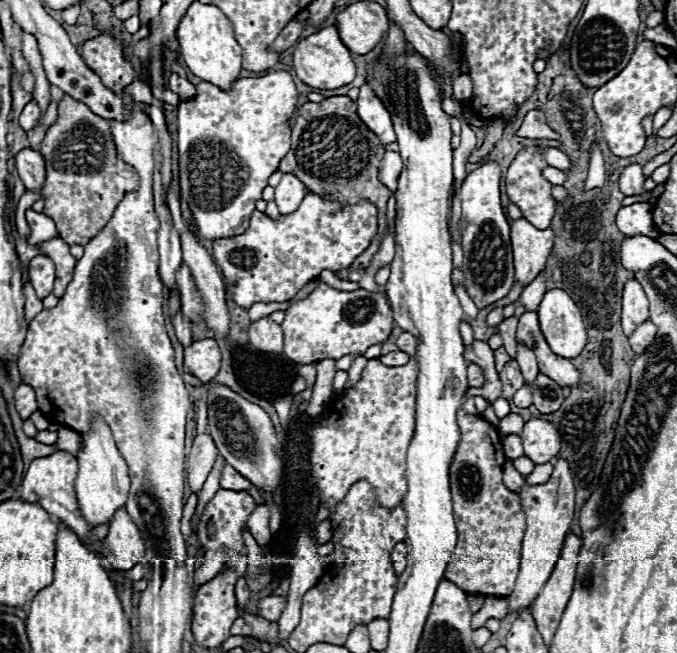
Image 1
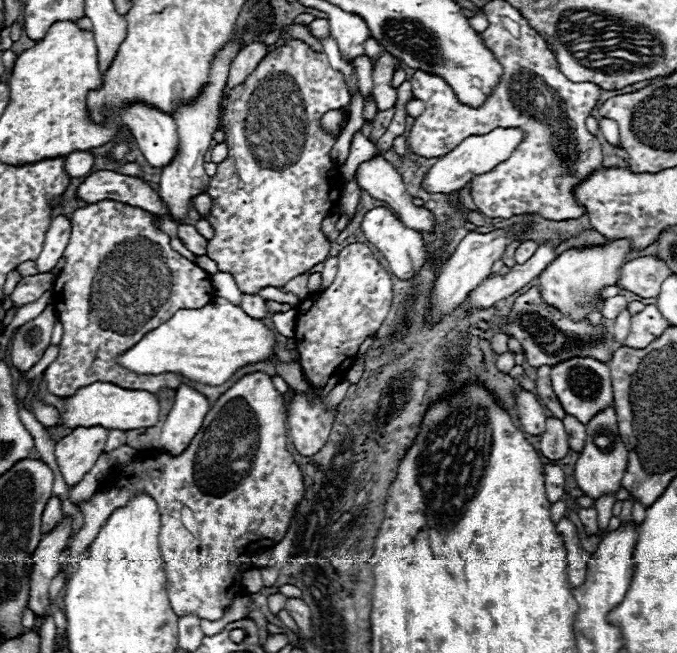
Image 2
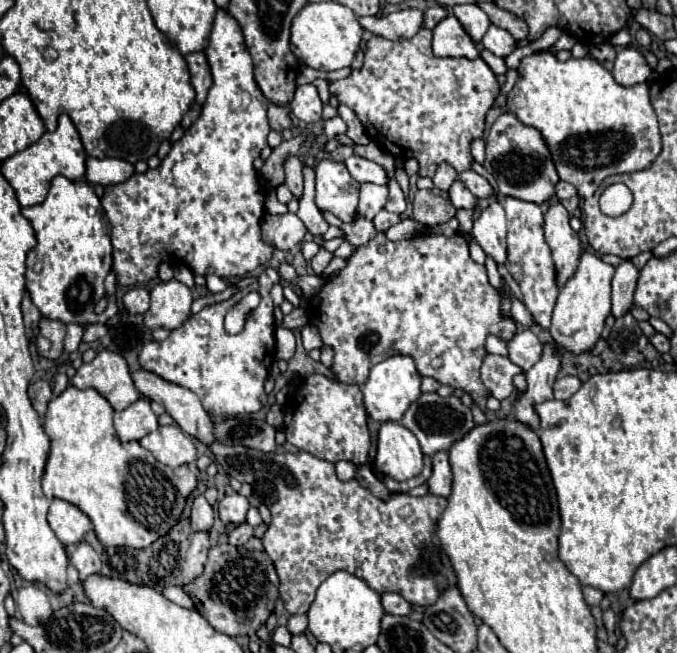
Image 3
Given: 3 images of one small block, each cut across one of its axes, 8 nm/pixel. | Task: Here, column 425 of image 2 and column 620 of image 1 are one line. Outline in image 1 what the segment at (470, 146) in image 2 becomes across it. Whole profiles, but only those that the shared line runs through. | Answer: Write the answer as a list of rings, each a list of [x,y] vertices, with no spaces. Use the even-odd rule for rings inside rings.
[[[630,164],[624,168],[622,176],[620,176],[620,190],[626,196],[640,196],[644,194],[644,174],[642,174],[642,166],[640,164]]]

